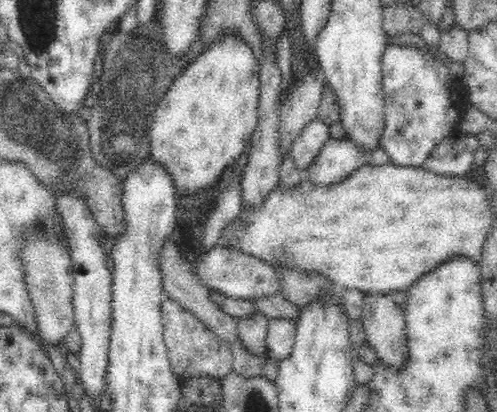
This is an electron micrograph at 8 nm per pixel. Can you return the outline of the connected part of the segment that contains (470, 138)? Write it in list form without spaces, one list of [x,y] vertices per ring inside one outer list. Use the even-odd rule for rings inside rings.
[[[456,128],[456,132],[448,132],[434,144],[420,168],[424,168],[424,172],[430,172],[432,176],[462,178],[472,172],[474,154],[478,152],[478,148],[480,140],[474,134]]]

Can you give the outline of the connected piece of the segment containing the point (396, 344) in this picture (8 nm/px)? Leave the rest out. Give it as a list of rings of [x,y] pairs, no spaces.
[[[364,294],[362,306],[362,326],[366,332],[366,342],[376,352],[382,366],[390,368],[392,372],[402,372],[410,360],[410,346],[406,336],[406,314],[404,310],[392,300],[390,294]]]

